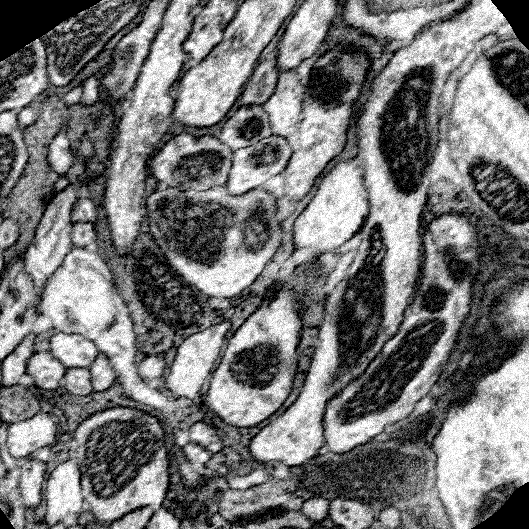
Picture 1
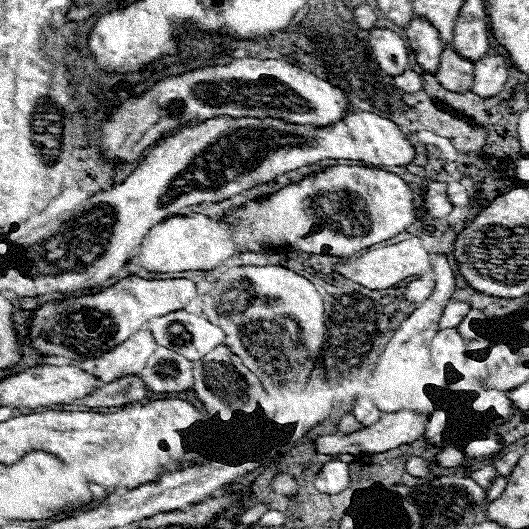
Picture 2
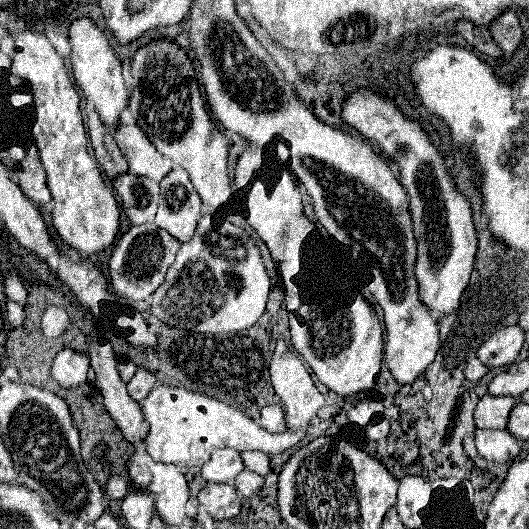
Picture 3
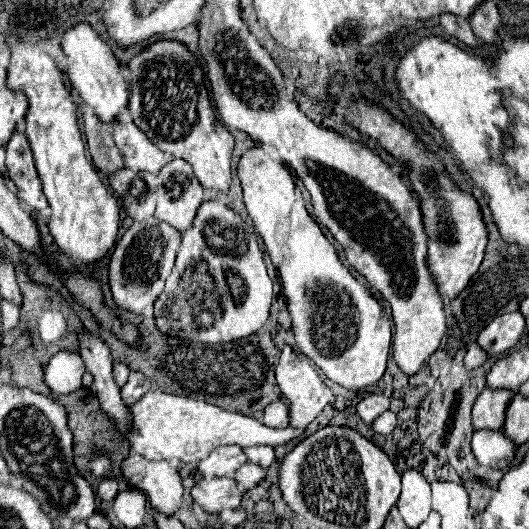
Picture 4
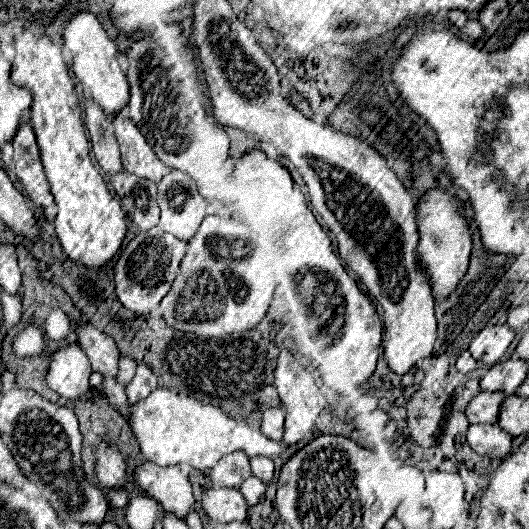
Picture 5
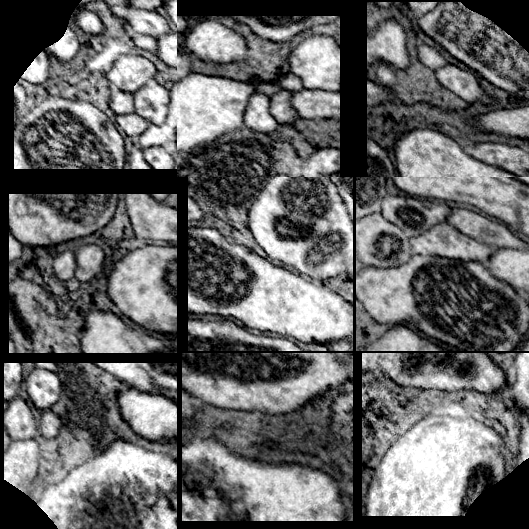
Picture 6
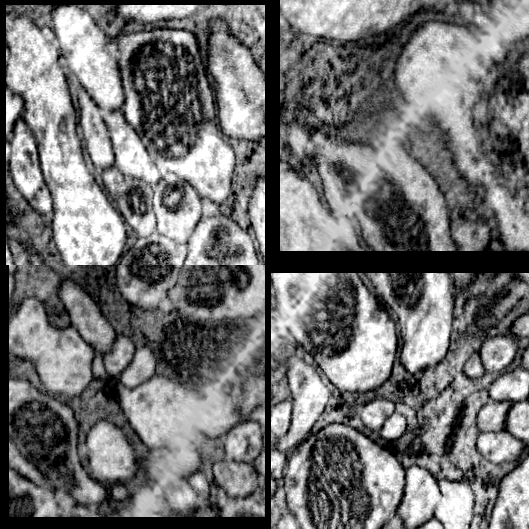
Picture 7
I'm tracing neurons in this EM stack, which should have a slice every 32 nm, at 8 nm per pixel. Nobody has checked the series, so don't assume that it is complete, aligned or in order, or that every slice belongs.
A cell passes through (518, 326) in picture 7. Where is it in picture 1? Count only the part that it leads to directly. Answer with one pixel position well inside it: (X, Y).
(390, 518)

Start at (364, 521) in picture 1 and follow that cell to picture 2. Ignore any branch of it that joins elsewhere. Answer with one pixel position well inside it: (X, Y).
(387, 46)

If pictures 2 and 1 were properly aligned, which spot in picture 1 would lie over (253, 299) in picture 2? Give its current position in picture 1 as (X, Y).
(245, 238)

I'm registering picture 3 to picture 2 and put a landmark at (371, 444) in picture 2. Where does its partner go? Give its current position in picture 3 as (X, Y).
(111, 399)

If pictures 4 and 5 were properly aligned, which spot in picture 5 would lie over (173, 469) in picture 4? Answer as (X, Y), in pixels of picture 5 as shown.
(183, 477)

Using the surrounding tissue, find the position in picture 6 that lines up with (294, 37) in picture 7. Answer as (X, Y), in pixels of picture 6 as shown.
(423, 412)

